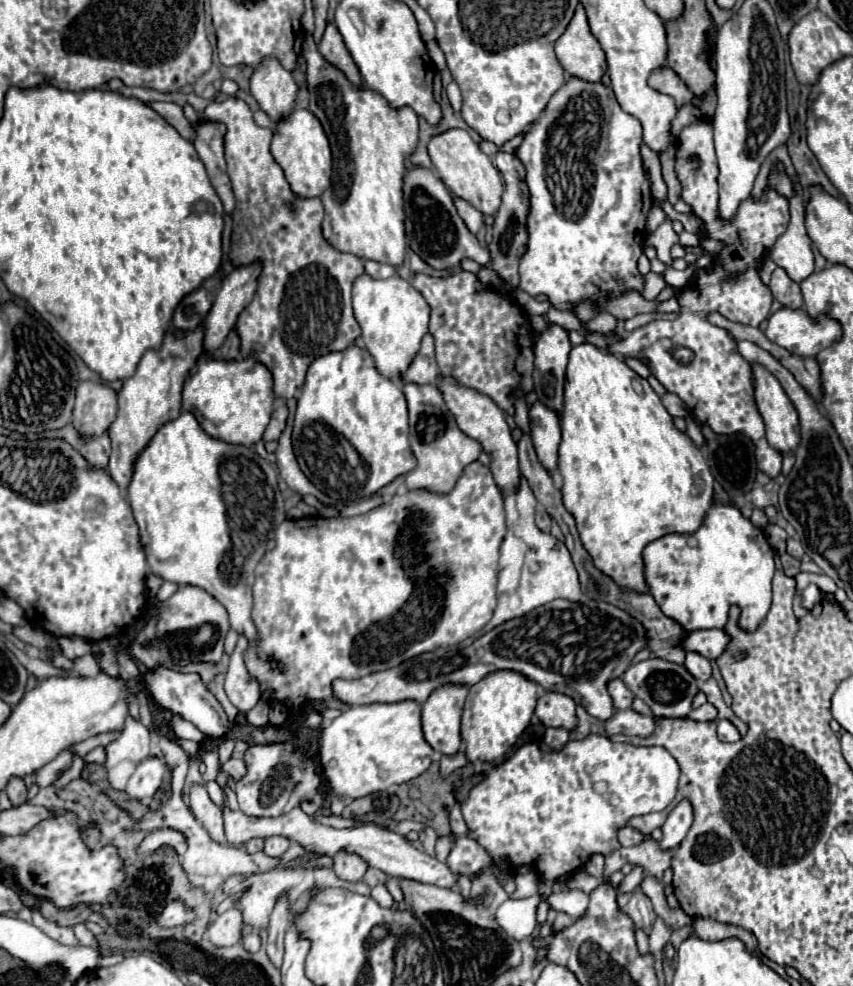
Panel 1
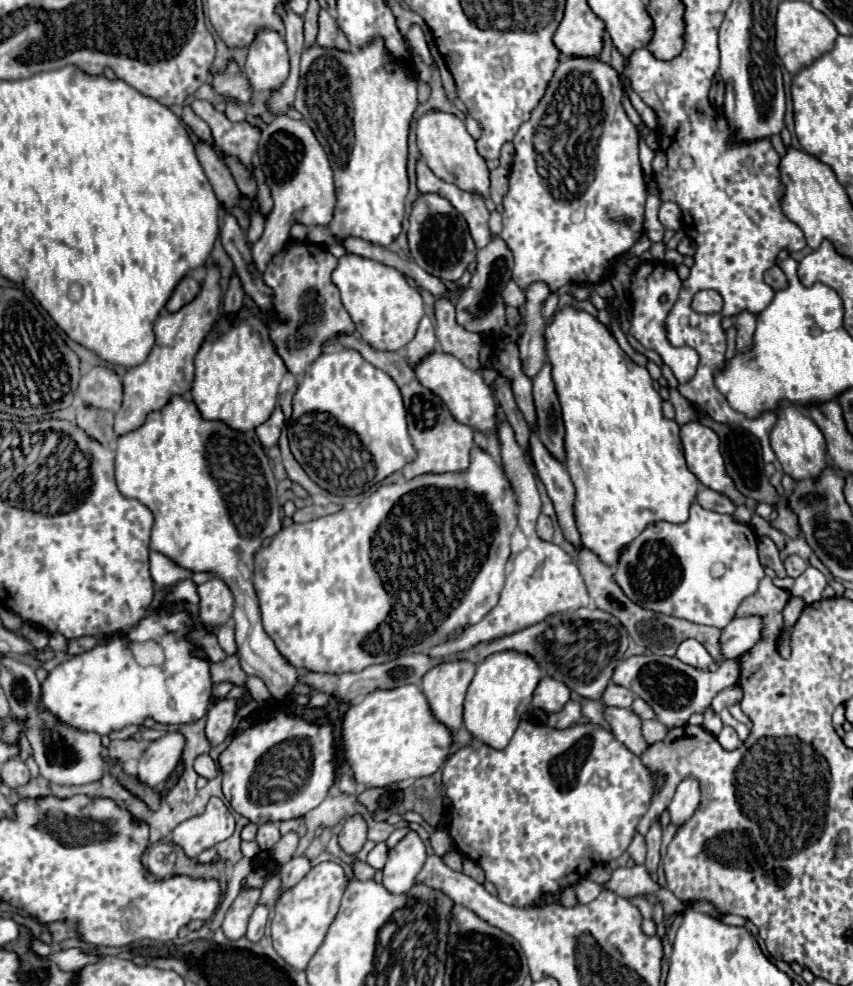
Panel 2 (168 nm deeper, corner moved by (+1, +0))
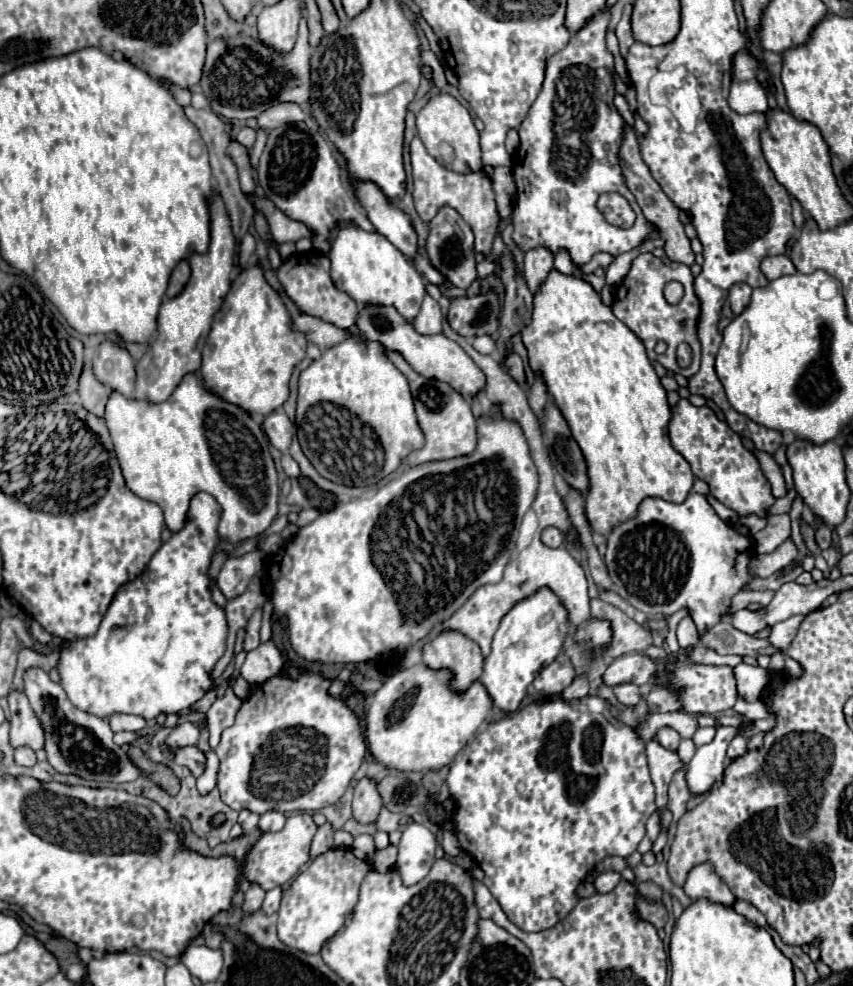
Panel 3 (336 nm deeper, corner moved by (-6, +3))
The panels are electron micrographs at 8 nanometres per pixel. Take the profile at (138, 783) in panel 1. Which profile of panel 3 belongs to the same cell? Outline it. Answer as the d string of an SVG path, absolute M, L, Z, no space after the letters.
M183 722L175 726L175 730L169 734L165 744L169 748L179 748L179 746L195 746L199 740L199 728L193 722Z

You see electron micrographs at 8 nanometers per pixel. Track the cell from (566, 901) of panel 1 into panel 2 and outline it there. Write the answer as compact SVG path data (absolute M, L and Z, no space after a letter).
M582 879L578 885L576 885L576 897L578 897L578 903L580 905L586 905L590 901L594 901L598 897L598 893L602 891L602 885L598 883L592 883L588 879Z

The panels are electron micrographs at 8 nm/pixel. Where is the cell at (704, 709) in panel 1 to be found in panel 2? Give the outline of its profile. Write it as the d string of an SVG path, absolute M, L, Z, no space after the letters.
M734 685L734 687L718 693L718 695L712 699L712 711L714 711L714 713L720 713L724 707L730 707L730 705L738 703L740 699L742 699L742 691L740 691L738 685Z

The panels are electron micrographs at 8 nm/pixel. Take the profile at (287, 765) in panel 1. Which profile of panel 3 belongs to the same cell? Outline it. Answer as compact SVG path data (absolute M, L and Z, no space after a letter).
M299 670L297 678L291 678L287 672L281 672L281 674L275 674L275 676L267 678L263 684L259 684L255 688L255 692L241 704L241 708L239 708L239 712L235 716L235 724L225 728L225 732L221 734L221 742L215 748L215 754L221 760L217 788L221 792L221 800L229 808L233 808L233 810L251 810L251 812L257 812L257 814L263 814L263 812L269 812L269 810L277 810L277 812L321 810L321 808L325 808L329 804L335 804L345 794L345 790L349 788L355 772L359 770L359 766L363 762L363 756L367 752L367 744L365 744L365 738L363 738L363 728L359 724L359 718L355 716L355 712L341 698L335 698L335 696L329 694L329 686L331 686L329 678L323 678L321 674L311 672L311 670Z

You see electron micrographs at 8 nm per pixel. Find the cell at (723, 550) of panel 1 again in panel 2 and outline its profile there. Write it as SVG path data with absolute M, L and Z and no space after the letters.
M694 503L686 523L674 525L660 521L646 527L622 553L614 571L614 579L624 589L624 593L644 609L722 629L732 621L740 601L756 593L760 581L764 579L764 565L758 559L756 533L748 525L734 521L732 515L708 511Z

